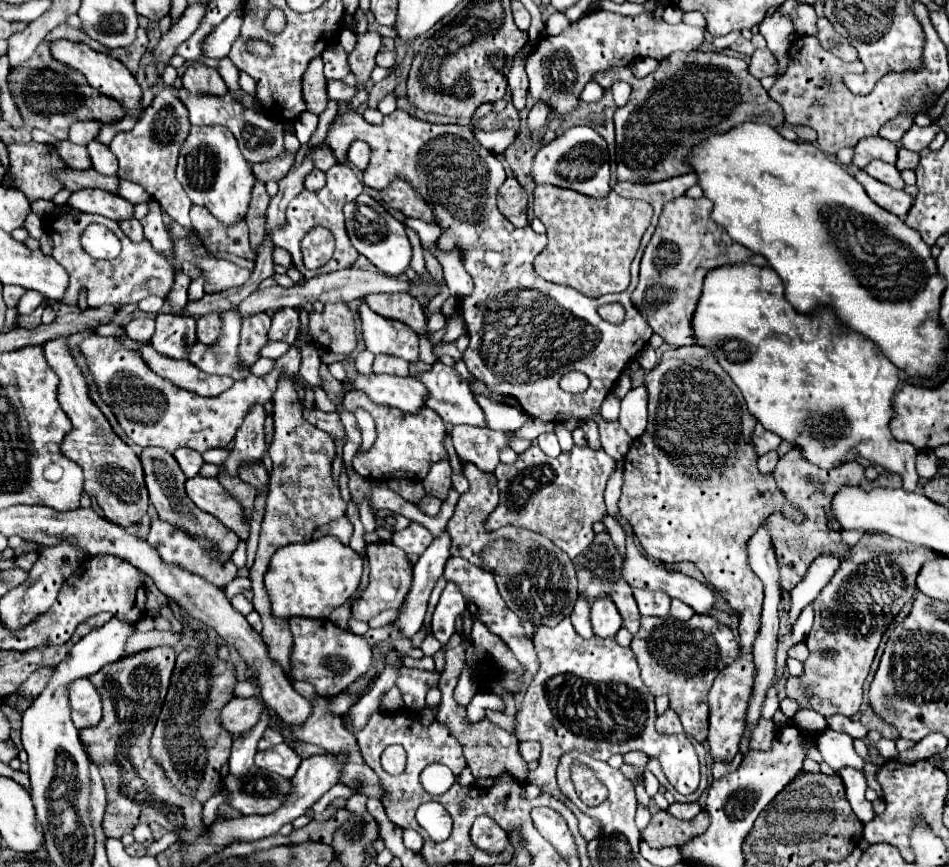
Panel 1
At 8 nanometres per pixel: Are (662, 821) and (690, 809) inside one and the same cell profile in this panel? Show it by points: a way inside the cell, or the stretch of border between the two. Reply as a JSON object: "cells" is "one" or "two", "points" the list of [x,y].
{"cells":"two","points":[[667,811],[668,814],[671,814],[672,816],[679,818],[680,820],[692,820],[692,818],[695,818],[703,809]]}

